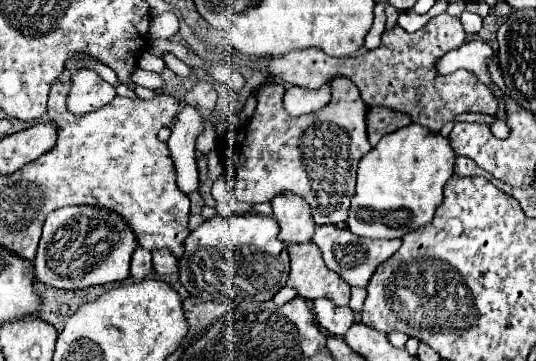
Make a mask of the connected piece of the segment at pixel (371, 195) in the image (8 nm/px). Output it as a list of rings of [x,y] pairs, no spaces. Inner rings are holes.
[[[409,124],[399,128],[379,140],[359,162],[357,168],[357,190],[351,200],[347,228],[355,236],[363,238],[403,238],[407,232],[429,224],[435,216],[437,206],[443,202],[443,186],[453,174],[455,152],[447,138],[431,132],[419,124]]]

